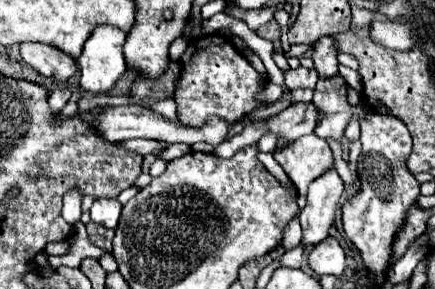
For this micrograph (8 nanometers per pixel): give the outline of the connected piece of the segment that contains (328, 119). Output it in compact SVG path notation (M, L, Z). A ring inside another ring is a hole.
M341 75L331 79L319 79L313 95L313 105L319 111L315 135L321 139L343 139L347 123L351 119L365 117L369 107L353 107L347 101L347 85Z

